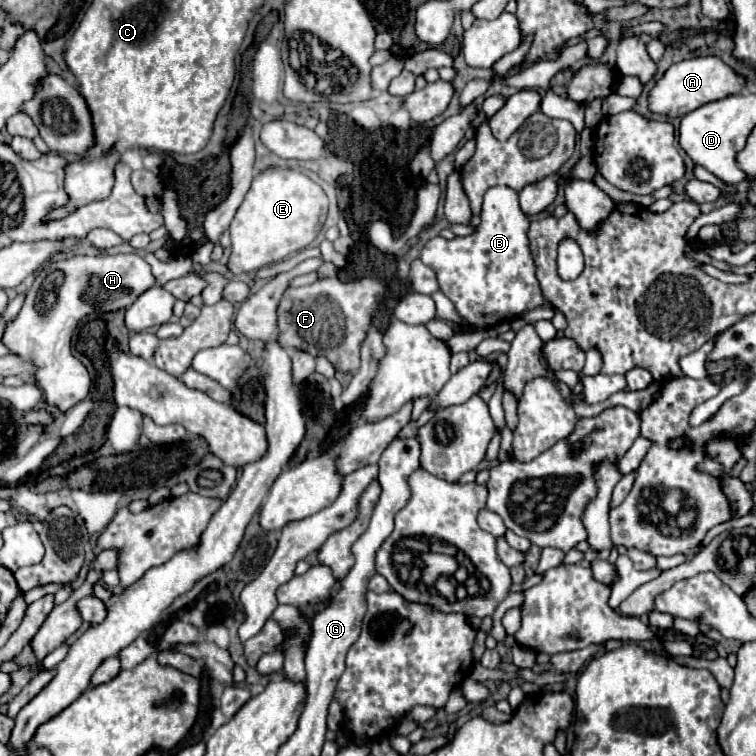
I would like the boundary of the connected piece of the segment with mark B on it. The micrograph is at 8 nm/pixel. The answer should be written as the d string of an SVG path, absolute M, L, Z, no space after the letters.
M508 187L488 189L480 219L472 235L454 237L450 241L434 237L420 253L420 259L436 271L440 291L454 303L462 319L462 323L456 325L456 333L492 329L520 317L524 311L550 305L536 281L536 267L526 235L530 219L518 205L518 193Z

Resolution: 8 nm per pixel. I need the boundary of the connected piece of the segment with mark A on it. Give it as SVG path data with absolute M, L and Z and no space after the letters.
M696 57L690 61L674 63L648 91L648 109L658 115L668 117L684 117L686 113L702 107L704 103L724 99L732 93L740 93L744 89L744 79L736 75L728 65L724 65L718 57Z

